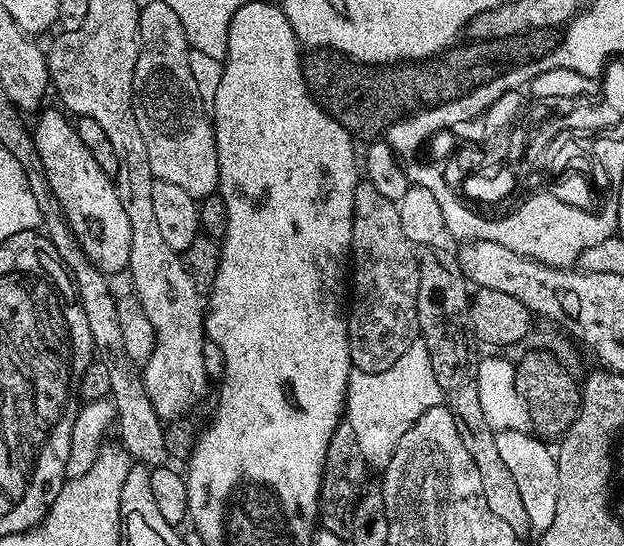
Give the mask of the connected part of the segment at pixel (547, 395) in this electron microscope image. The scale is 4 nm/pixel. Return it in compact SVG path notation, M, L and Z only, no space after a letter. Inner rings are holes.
M532 349L529 353L522 354L520 361L515 362L515 368L515 386L526 403L531 428L544 439L563 437L580 414L581 382L577 378L575 381L571 371L554 354L547 353L544 349Z

